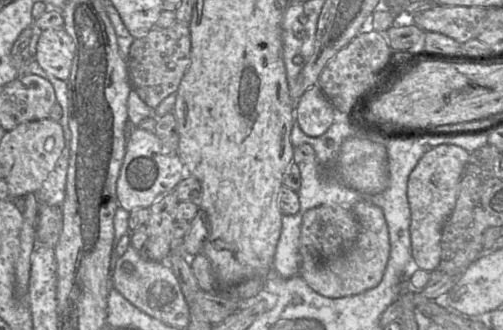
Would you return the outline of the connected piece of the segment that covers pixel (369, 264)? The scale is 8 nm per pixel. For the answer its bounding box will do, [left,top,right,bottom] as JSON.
[299,201,390,298]

